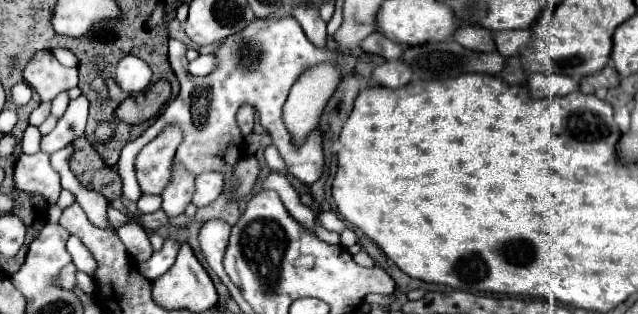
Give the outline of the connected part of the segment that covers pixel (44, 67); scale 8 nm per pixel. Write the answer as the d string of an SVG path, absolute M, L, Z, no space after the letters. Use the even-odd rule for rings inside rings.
M40 53L34 55L26 65L24 81L36 89L42 101L54 99L62 89L72 89L78 85L78 69L62 67L54 55Z

